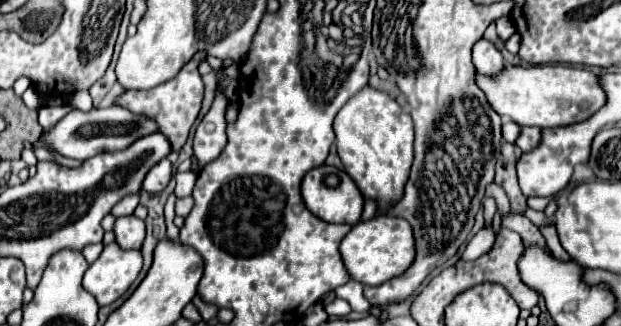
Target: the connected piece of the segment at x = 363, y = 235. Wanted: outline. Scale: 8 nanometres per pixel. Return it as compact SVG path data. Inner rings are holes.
M378 215L368 221L356 223L340 243L340 255L350 279L364 285L382 285L388 279L402 275L414 261L412 227L406 219Z

